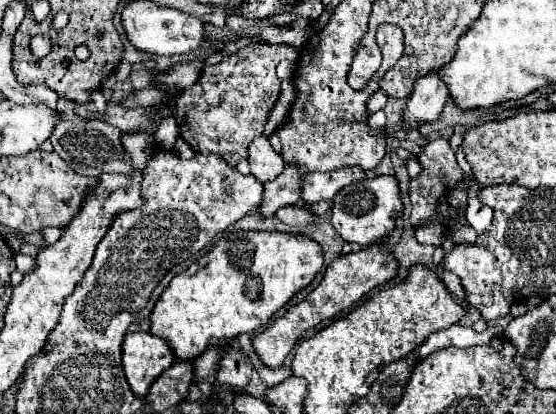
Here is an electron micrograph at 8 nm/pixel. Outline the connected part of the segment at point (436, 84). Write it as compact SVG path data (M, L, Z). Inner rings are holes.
M439 74L421 76L415 82L415 90L407 100L407 106L403 110L403 124L407 130L419 128L423 124L435 122L443 110L443 106L449 102L449 90L445 88Z

